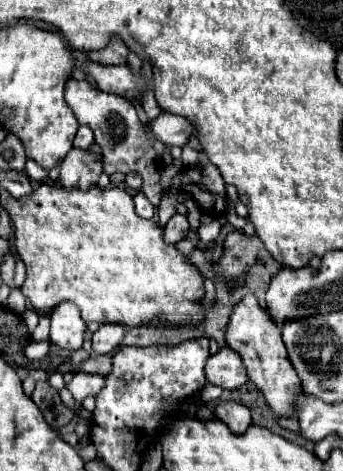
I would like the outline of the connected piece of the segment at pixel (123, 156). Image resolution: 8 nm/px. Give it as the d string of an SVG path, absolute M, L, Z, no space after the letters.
M71 79L65 89L65 101L71 105L77 121L81 125L89 125L95 133L95 143L101 147L103 155L103 171L107 175L111 173L131 173L137 171L143 175L143 179L149 179L149 175L157 175L157 153L147 141L145 127L139 121L135 107L125 101L119 95L111 95L101 91L95 83L89 81L77 81Z

